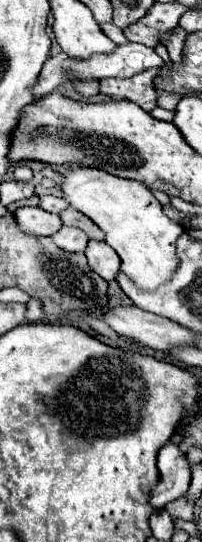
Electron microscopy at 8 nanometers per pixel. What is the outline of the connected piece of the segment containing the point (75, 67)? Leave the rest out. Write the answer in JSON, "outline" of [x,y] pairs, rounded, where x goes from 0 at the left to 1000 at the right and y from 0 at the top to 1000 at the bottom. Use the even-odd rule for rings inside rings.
{"outline":[[[698,79],[579,83],[579,94],[550,94],[540,101],[480,98],[480,101],[450,101],[441,109],[361,109],[322,98],[292,98],[223,113],[203,138],[183,142],[183,153],[163,157],[163,179],[203,183],[213,175],[262,172],[282,164],[282,157],[302,157],[312,149],[450,149],[450,146],[490,149],[520,142],[658,142],[738,124],[797,124],[797,120],[807,120],[807,109],[777,101],[777,94],[757,87],[728,87]]]}

